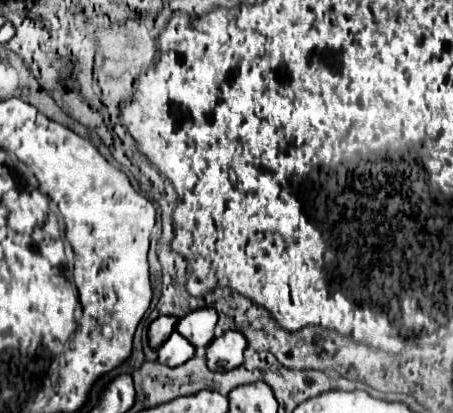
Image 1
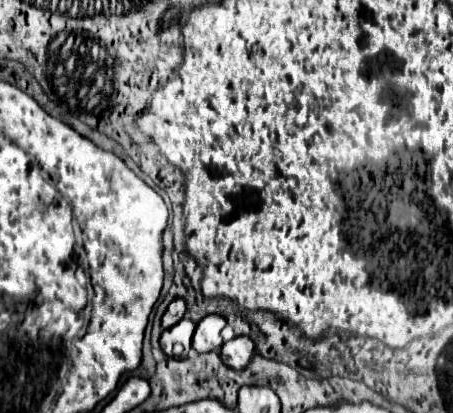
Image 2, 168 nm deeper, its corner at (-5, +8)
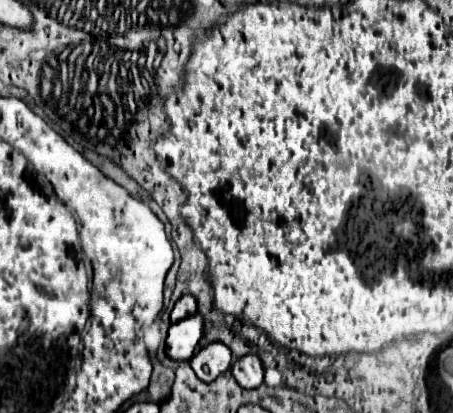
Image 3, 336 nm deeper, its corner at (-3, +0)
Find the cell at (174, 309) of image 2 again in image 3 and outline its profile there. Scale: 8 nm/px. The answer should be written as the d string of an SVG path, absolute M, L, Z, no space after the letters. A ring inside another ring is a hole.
M186 294L186 296L182 296L182 298L176 302L170 318L172 318L172 322L178 322L178 320L182 320L182 318L186 318L186 316L196 314L196 310L198 310L196 298L190 296L190 294Z

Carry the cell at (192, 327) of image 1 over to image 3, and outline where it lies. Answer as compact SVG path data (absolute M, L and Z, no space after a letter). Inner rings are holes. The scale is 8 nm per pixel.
M212 342L204 346L192 358L192 368L202 382L214 382L232 366L232 352L222 342Z

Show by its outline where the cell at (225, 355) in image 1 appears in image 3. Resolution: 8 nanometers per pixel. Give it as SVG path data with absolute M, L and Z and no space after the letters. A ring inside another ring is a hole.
M244 356L232 364L232 374L242 388L258 388L264 382L264 366L258 356Z

